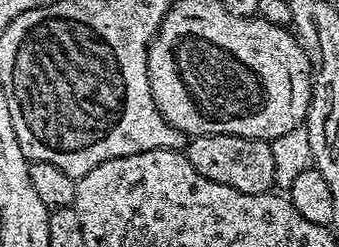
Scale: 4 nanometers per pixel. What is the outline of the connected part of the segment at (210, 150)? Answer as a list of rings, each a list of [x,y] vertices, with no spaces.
[[[196,135],[188,142],[185,154],[189,165],[193,165],[201,177],[209,177],[209,181],[217,181],[217,185],[229,185],[229,189],[237,189],[237,193],[265,195],[276,186],[273,149],[266,139],[236,135]]]

